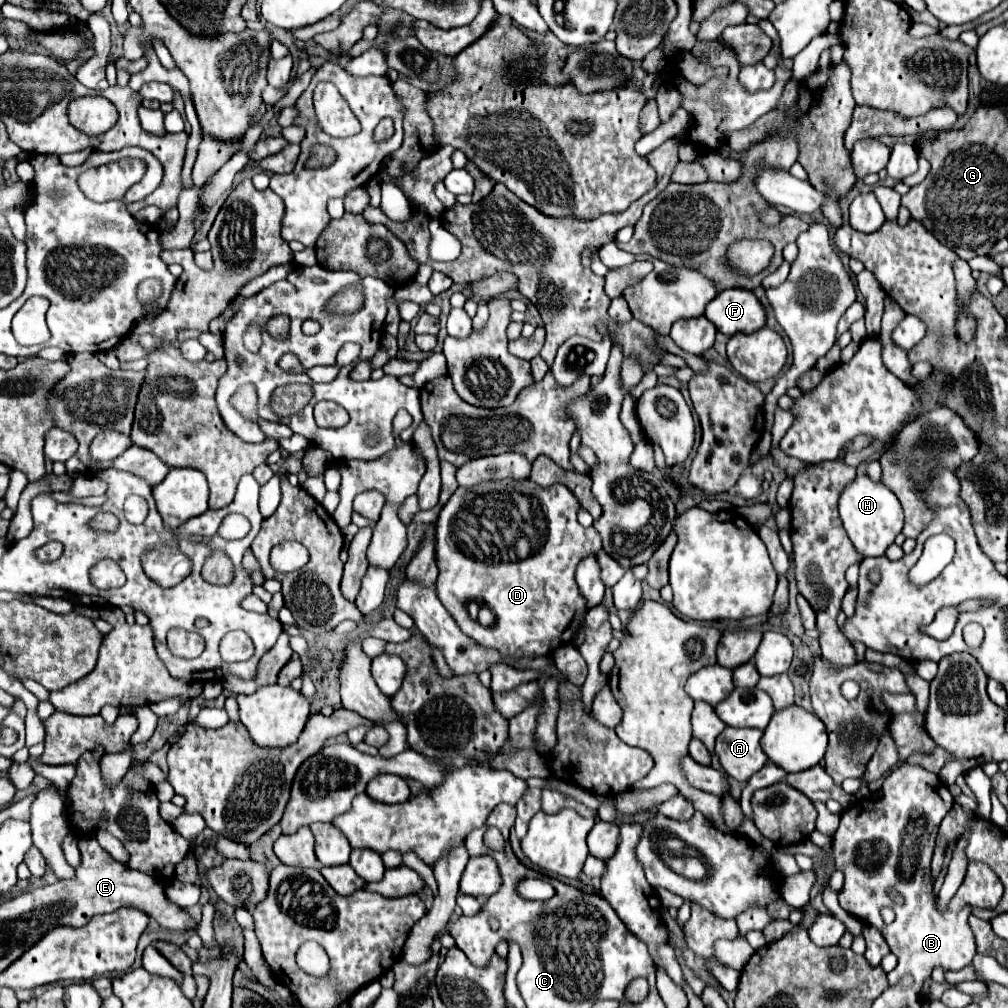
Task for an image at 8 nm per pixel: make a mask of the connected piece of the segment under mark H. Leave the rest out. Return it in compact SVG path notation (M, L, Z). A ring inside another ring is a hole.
M858 476L852 484L848 484L840 496L840 518L852 540L854 548L862 558L882 556L884 550L894 542L894 538L902 532L902 506L898 498L884 484L872 482L868 476Z

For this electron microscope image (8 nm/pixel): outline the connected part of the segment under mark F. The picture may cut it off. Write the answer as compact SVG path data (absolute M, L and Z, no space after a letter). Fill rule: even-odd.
M740 288L720 292L712 302L708 302L704 316L726 336L734 336L738 332L752 334L766 324L764 308L754 292Z

